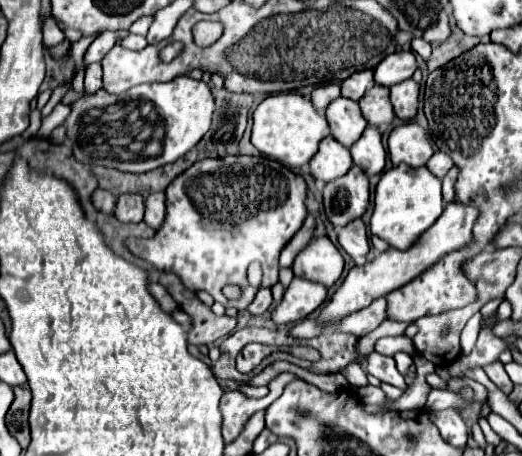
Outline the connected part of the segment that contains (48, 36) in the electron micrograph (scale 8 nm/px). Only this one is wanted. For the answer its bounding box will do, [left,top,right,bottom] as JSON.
[43,18,65,46]

